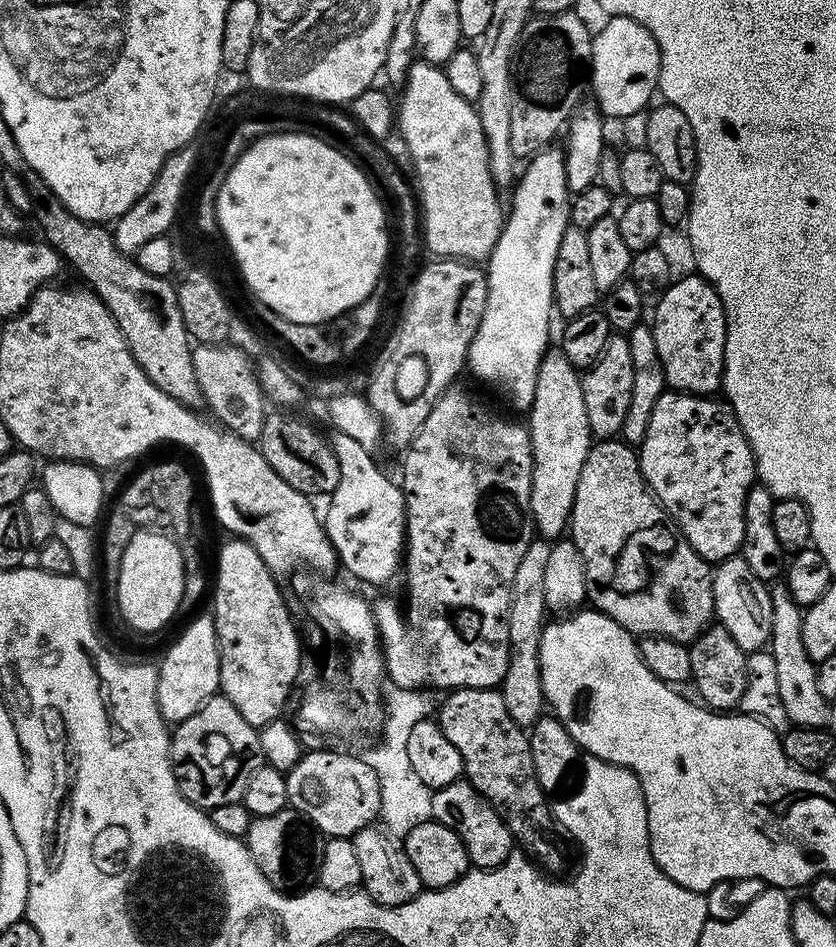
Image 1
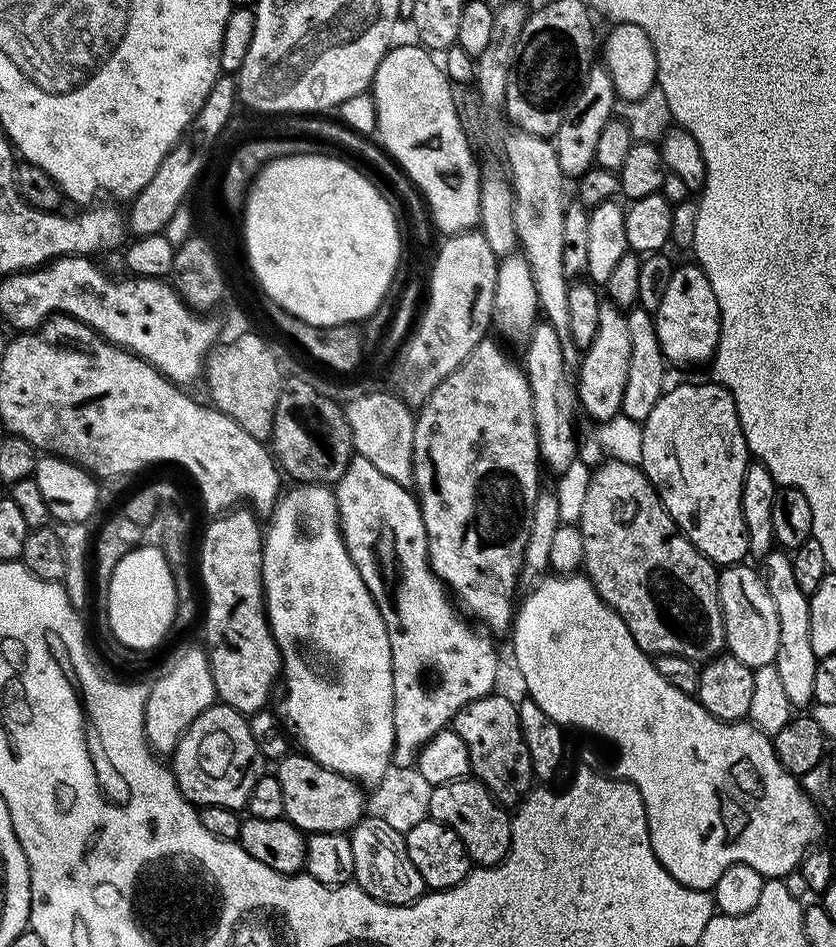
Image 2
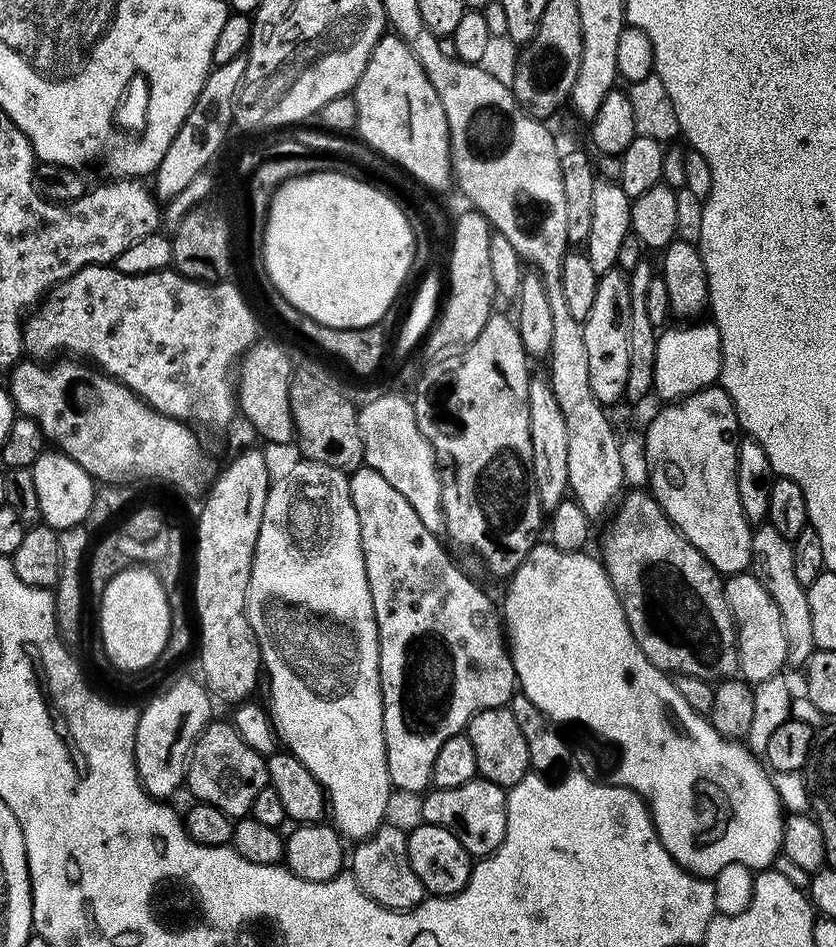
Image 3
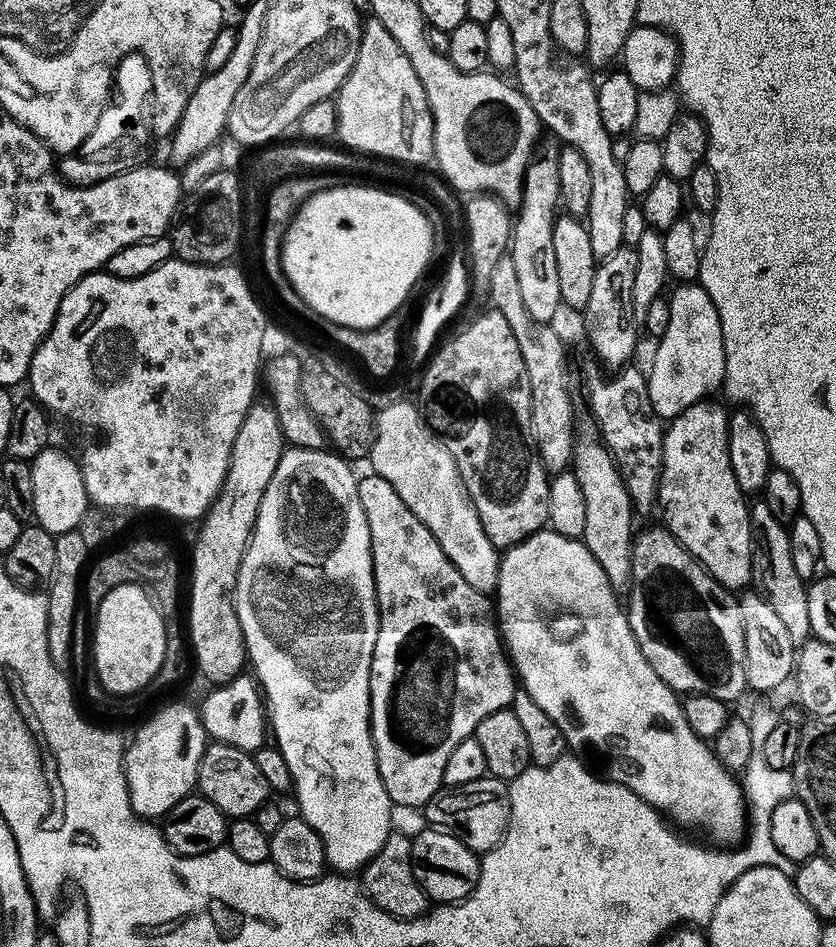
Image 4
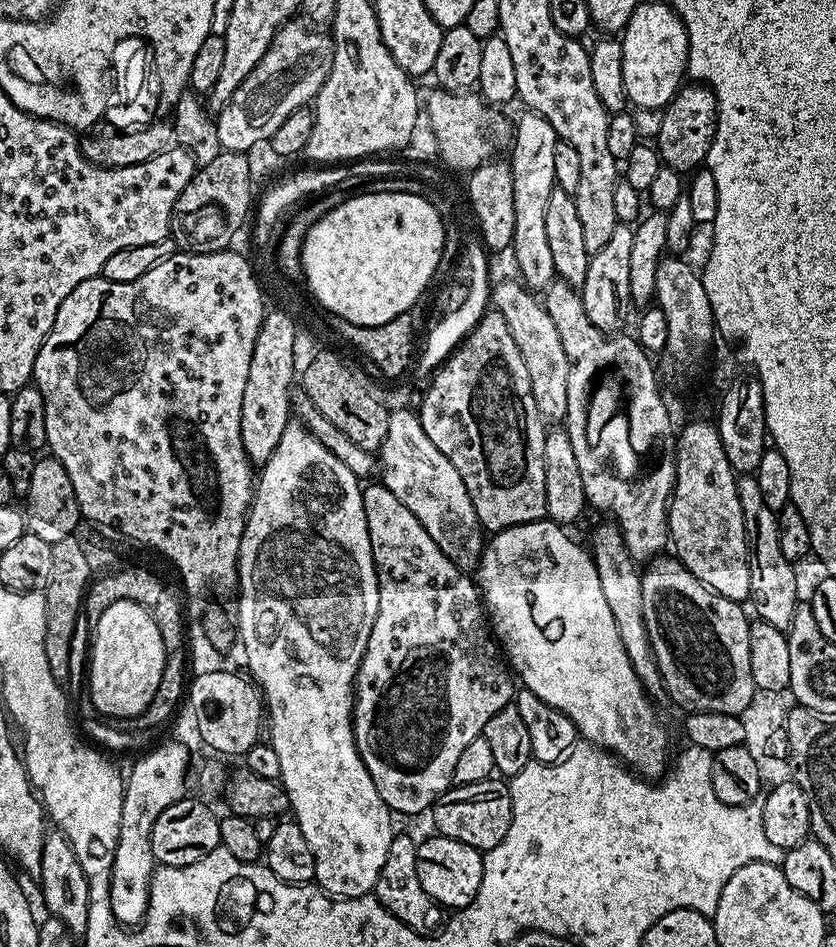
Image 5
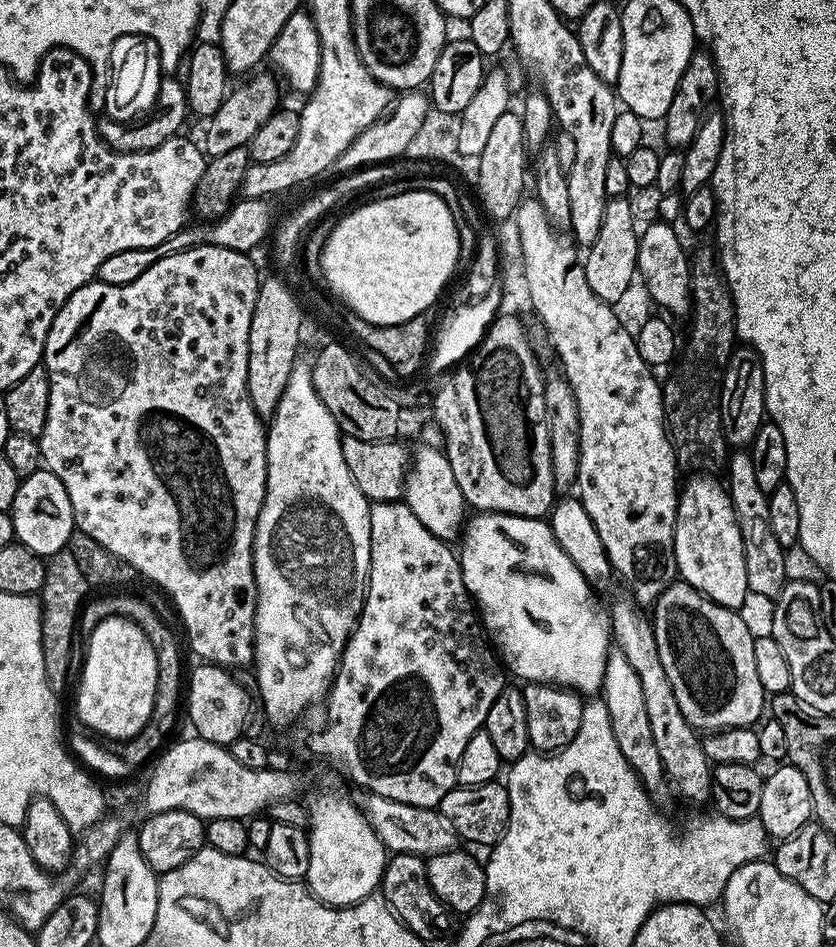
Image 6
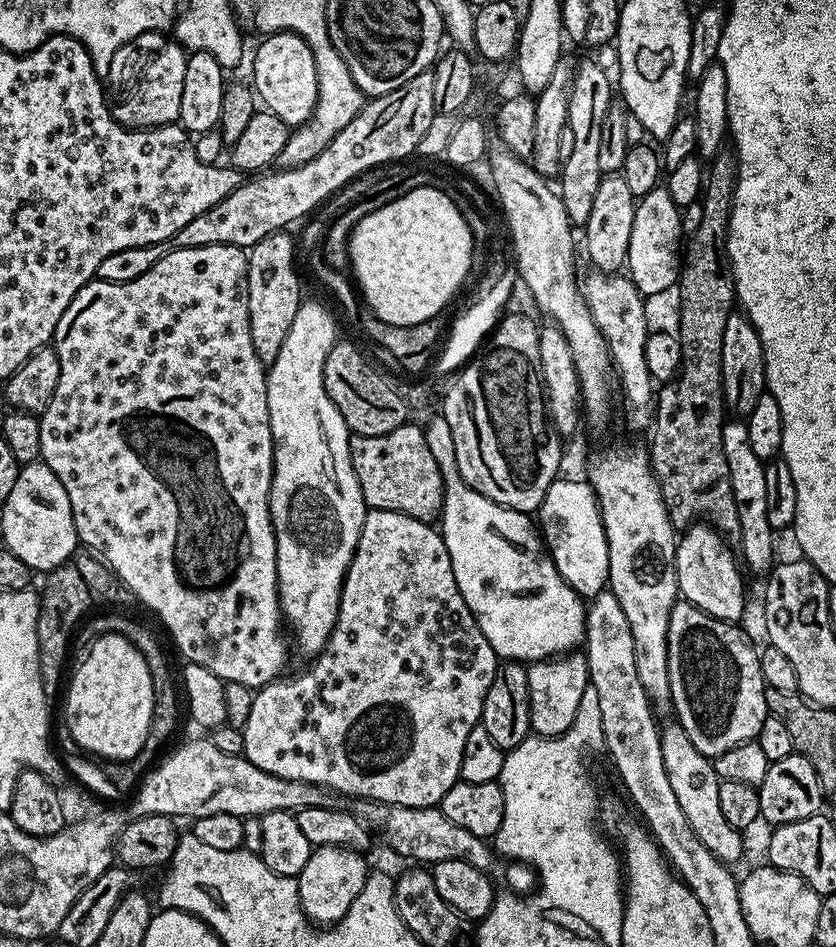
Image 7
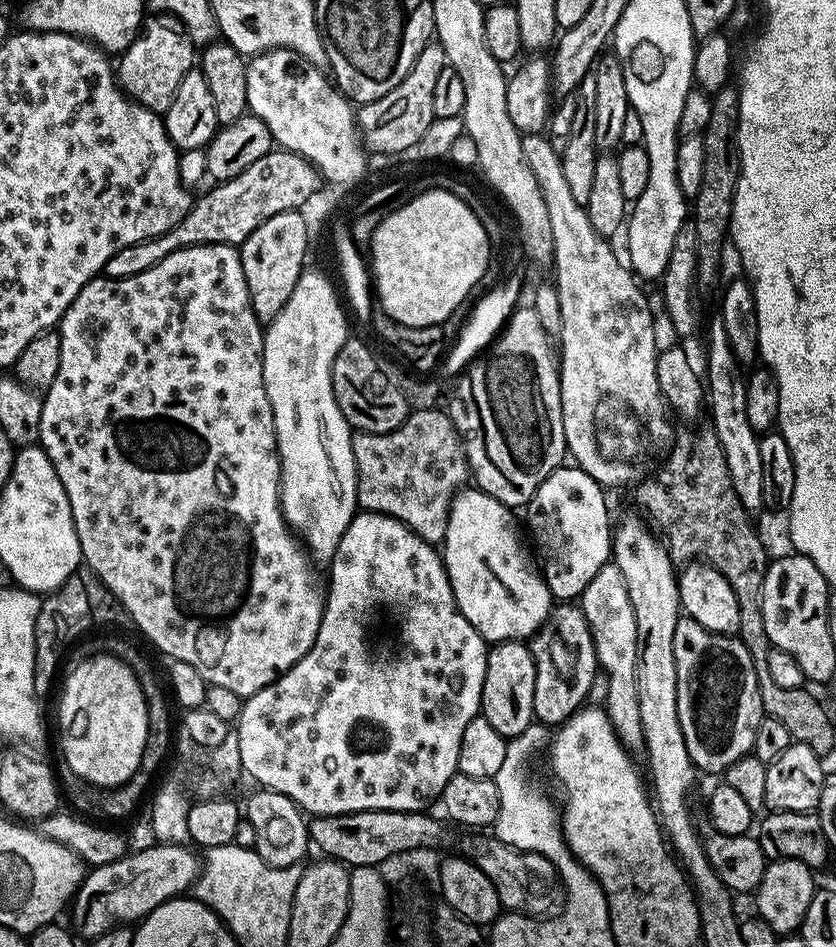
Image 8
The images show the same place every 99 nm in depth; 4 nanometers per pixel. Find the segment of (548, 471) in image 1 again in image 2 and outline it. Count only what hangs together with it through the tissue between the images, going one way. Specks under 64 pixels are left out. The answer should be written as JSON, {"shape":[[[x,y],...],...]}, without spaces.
{"shape":[[[547,322],[537,323],[526,341],[528,353],[522,359],[522,367],[532,387],[532,409],[536,419],[536,437],[540,447],[543,467],[552,472],[564,472],[578,460],[576,440],[576,416],[578,401],[573,377],[568,377],[569,365],[564,359],[562,342],[558,342],[558,330]]]}

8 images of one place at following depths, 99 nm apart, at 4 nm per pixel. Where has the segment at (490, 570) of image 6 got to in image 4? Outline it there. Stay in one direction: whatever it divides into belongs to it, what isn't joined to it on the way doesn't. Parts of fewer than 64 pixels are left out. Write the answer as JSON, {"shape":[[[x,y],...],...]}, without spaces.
{"shape":[[[541,530],[532,536],[527,536],[524,540],[519,540],[499,559],[500,573],[497,576],[497,586],[494,591],[494,611],[505,649],[523,691],[528,692],[530,698],[534,698],[534,702],[538,702],[538,706],[542,706],[542,710],[546,710],[546,714],[550,714],[550,718],[554,718],[554,722],[558,722],[564,735],[565,745],[573,753],[583,754],[587,757],[607,779],[613,780],[615,784],[626,786],[631,792],[638,794],[638,798],[651,804],[669,821],[675,822],[677,825],[689,824],[692,828],[701,828],[702,831],[709,832],[717,840],[713,841],[720,846],[732,846],[743,841],[749,822],[741,781],[729,769],[725,768],[722,761],[716,757],[715,751],[701,740],[698,734],[694,734],[694,730],[690,730],[690,722],[686,722],[681,697],[673,692],[670,686],[666,686],[666,682],[662,682],[662,678],[658,678],[658,674],[654,674],[654,666],[650,666],[650,662],[646,662],[646,654],[642,654],[642,650],[630,630],[627,611],[622,607],[621,601],[620,604],[616,601],[617,593],[609,586],[602,566],[598,566],[598,562],[594,562],[594,554],[590,554],[590,550],[586,550],[583,539],[571,540],[557,532]]]}

